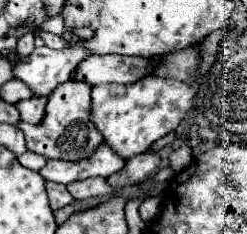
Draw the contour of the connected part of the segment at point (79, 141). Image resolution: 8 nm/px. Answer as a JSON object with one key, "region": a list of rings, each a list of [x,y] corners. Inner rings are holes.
{"region":[[[66,81],[50,93],[46,103],[46,117],[42,117],[42,125],[30,125],[20,121],[16,127],[26,137],[26,147],[40,153],[46,159],[68,159],[76,161],[92,155],[92,151],[102,143],[102,135],[94,129],[90,121],[90,85],[78,81]]]}

